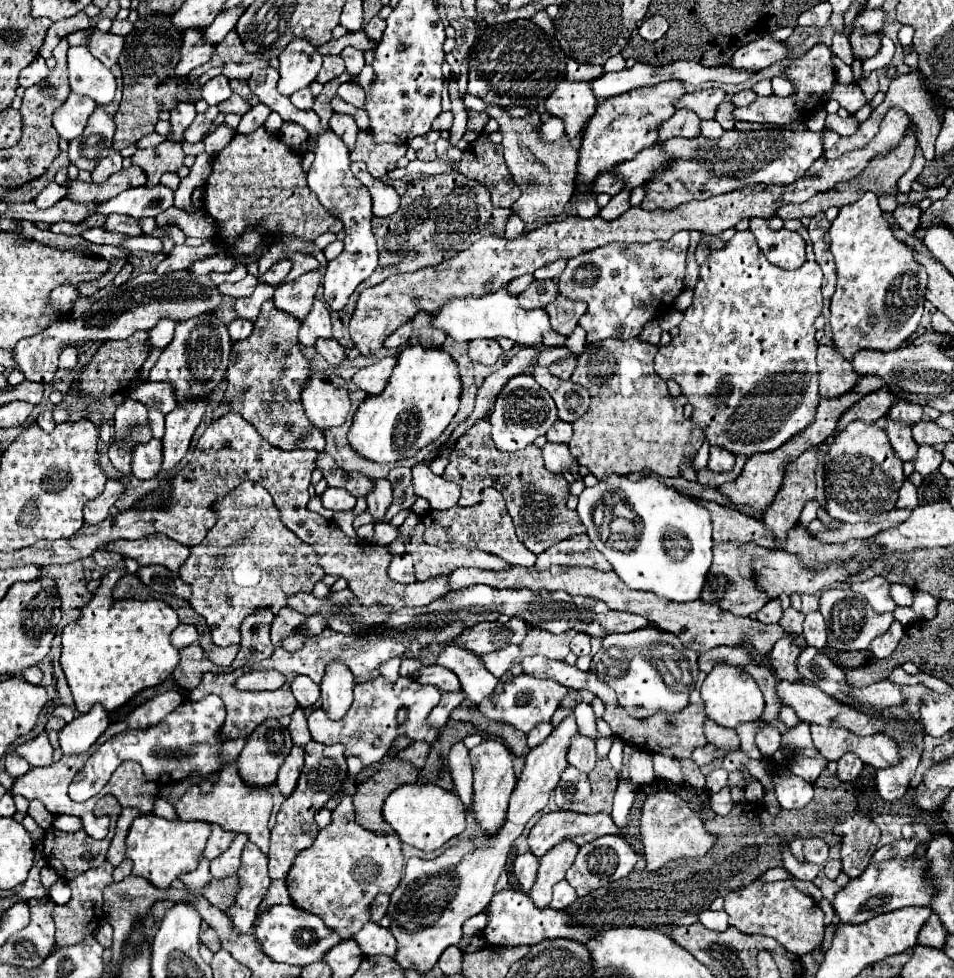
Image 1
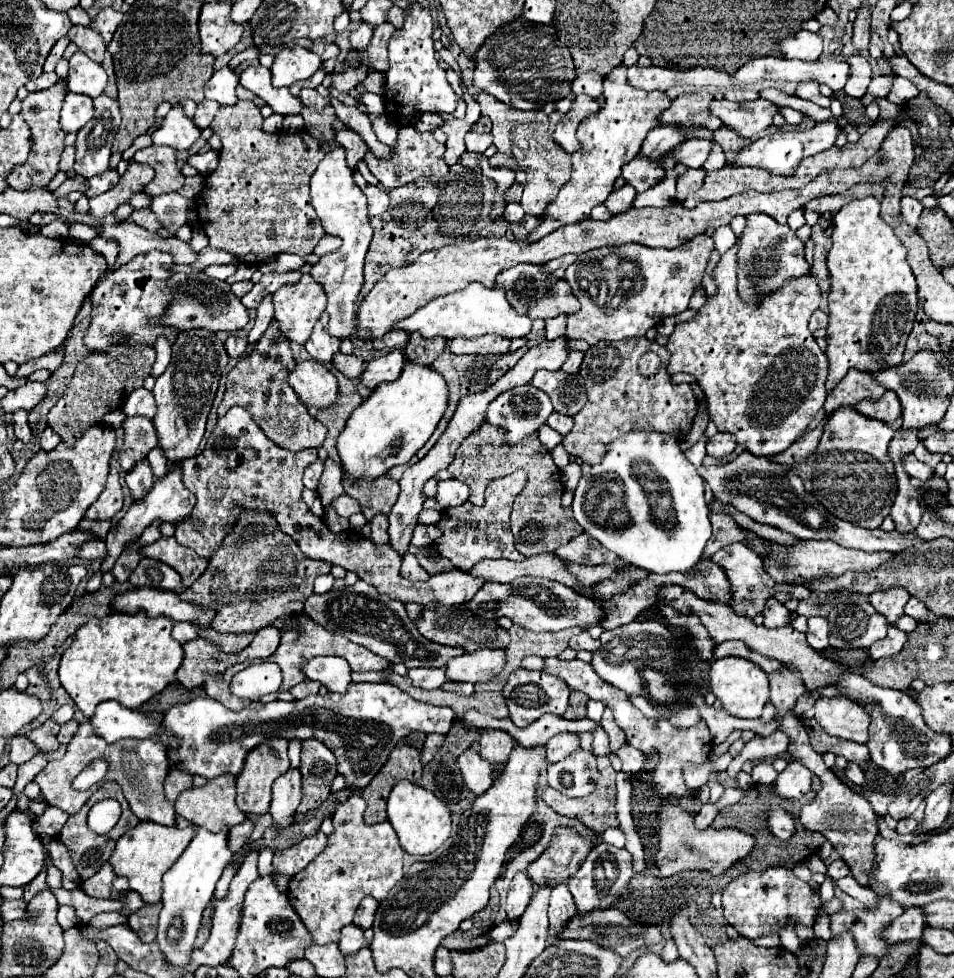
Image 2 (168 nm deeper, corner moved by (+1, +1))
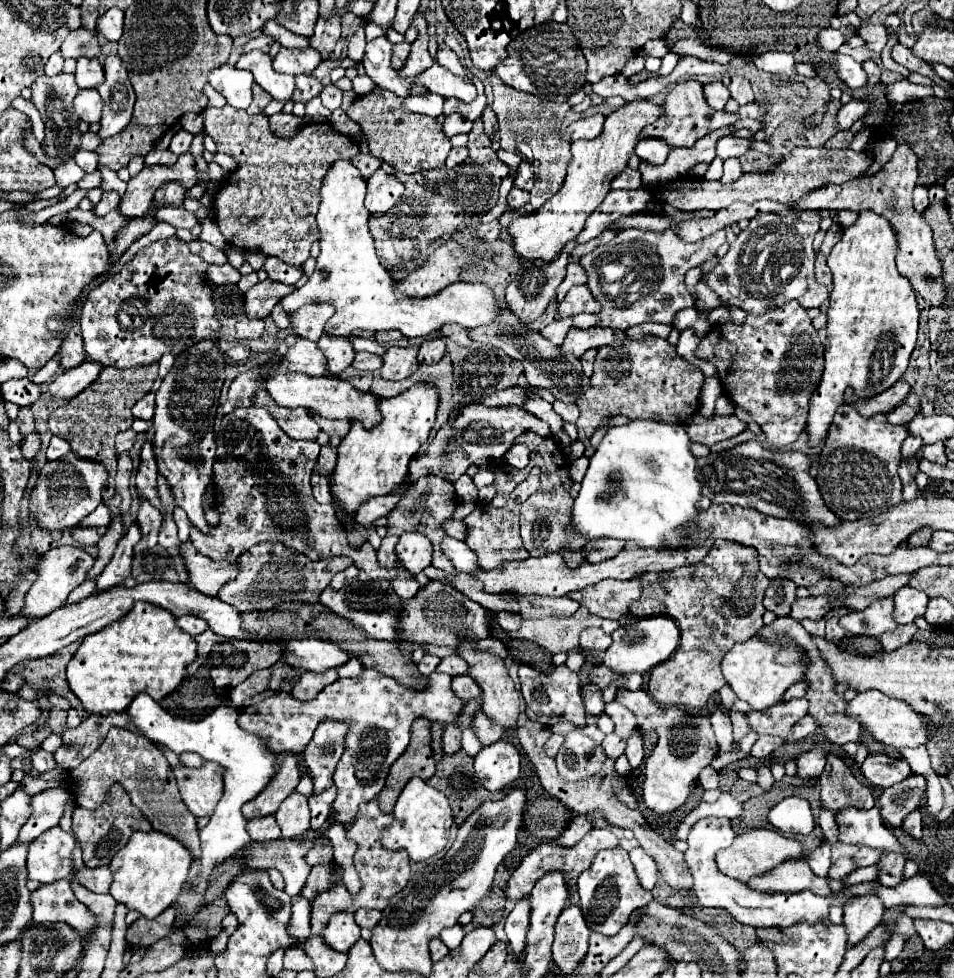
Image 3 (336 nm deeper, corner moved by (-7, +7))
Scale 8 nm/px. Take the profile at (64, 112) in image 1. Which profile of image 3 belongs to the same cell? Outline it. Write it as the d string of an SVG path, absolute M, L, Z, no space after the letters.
M79 90L79 94L75 96L73 110L87 124L99 122L101 108L103 108L103 100L97 90Z

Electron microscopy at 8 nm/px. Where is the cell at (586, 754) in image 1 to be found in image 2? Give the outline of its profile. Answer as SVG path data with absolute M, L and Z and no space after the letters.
M575 734L553 736L553 740L549 740L547 746L545 746L547 762L559 762L565 756L569 756L571 752L575 752L577 748L579 748L579 738Z

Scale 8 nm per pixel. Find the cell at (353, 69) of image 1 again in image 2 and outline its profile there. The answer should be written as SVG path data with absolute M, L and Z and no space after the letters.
M363 22L353 34L351 34L351 48L355 50L365 50L371 42L371 36L373 36L373 26Z

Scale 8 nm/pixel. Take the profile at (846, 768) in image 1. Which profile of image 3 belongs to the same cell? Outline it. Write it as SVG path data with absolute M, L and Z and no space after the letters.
M871 754L861 764L863 776L879 788L889 788L911 774L911 768L905 760L893 760L887 754Z

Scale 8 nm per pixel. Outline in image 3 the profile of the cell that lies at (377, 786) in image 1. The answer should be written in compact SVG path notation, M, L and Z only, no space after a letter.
M413 722L413 734L411 734L411 742L407 746L407 750L401 754L401 758L397 758L397 762L389 768L389 778L385 780L385 788L381 790L381 794L377 796L377 802L381 806L381 812L391 812L395 806L395 800L399 798L403 786L413 778L419 776L423 780L431 778L435 774L435 760L431 754L431 732L429 732L429 722Z

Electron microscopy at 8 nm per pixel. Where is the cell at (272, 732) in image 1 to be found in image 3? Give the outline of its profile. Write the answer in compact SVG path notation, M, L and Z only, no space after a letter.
M293 752L279 754L279 766L275 770L275 776L269 780L269 786L257 794L251 802L245 804L243 814L245 818L259 818L275 814L279 804L295 790L299 782L299 768L297 768L297 756Z

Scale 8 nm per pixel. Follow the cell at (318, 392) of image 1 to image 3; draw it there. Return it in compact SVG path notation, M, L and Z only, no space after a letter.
M299 338L287 352L287 370L291 372L301 372L309 376L327 376L327 362L323 352L317 348L315 342Z

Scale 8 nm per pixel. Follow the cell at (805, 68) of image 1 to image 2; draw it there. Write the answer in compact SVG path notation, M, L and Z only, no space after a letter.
M759 98L747 104L737 104L729 100L713 100L709 104L709 112L723 120L723 124L731 124L743 138L753 138L757 132L771 126L775 116L775 104Z

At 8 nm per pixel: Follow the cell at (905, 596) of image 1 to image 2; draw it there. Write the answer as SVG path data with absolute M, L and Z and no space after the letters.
M909 598L907 606L905 606L905 614L915 618L917 622L927 622L929 618L929 608L925 608L925 604L921 604L921 600L917 598Z

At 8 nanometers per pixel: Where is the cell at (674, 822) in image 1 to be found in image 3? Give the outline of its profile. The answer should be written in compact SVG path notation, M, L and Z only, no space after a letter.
M747 828L735 836L735 840L729 848L717 852L715 862L717 862L719 872L723 872L735 880L747 882L751 876L757 876L765 870L771 870L773 866L777 866L789 858L791 860L803 858L803 846L799 840L785 838L777 830L769 830L769 828Z

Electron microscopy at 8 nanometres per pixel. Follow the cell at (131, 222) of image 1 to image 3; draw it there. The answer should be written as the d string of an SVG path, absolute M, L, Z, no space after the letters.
M165 206L165 208L159 208L155 212L155 220L157 222L167 222L175 228L193 228L197 224L197 218L195 214L187 212L183 206L181 208L171 208L171 206Z

